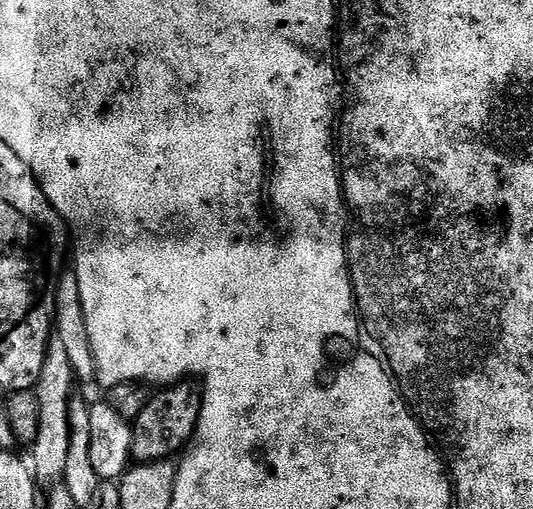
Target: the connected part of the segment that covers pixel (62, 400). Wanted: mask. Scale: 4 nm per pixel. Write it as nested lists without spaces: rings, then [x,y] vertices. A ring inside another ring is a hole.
[[[55,337],[49,339],[46,355],[42,361],[41,372],[36,378],[36,420],[38,437],[30,444],[32,459],[30,470],[39,486],[44,489],[59,484],[66,469],[67,450],[70,449],[70,427],[68,421],[68,403],[74,398],[72,383],[77,382],[76,374],[70,365],[70,357],[62,341]]]

